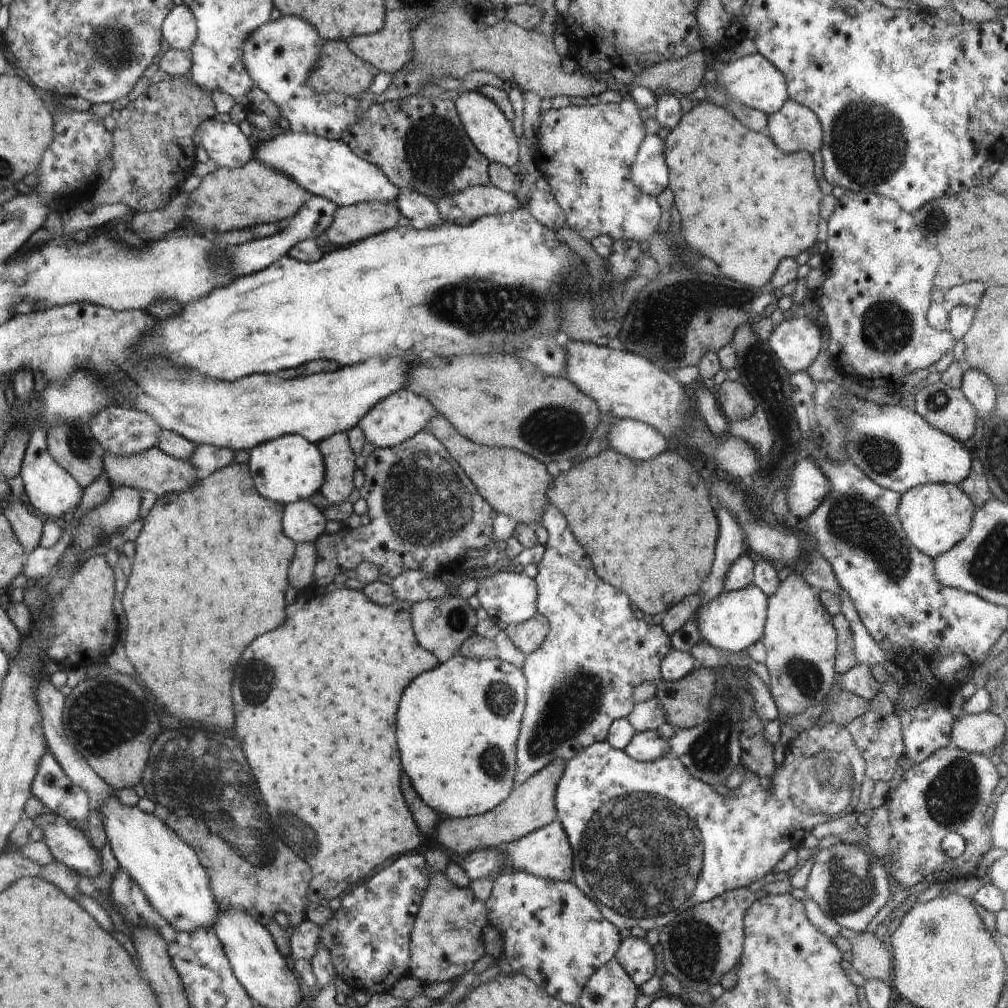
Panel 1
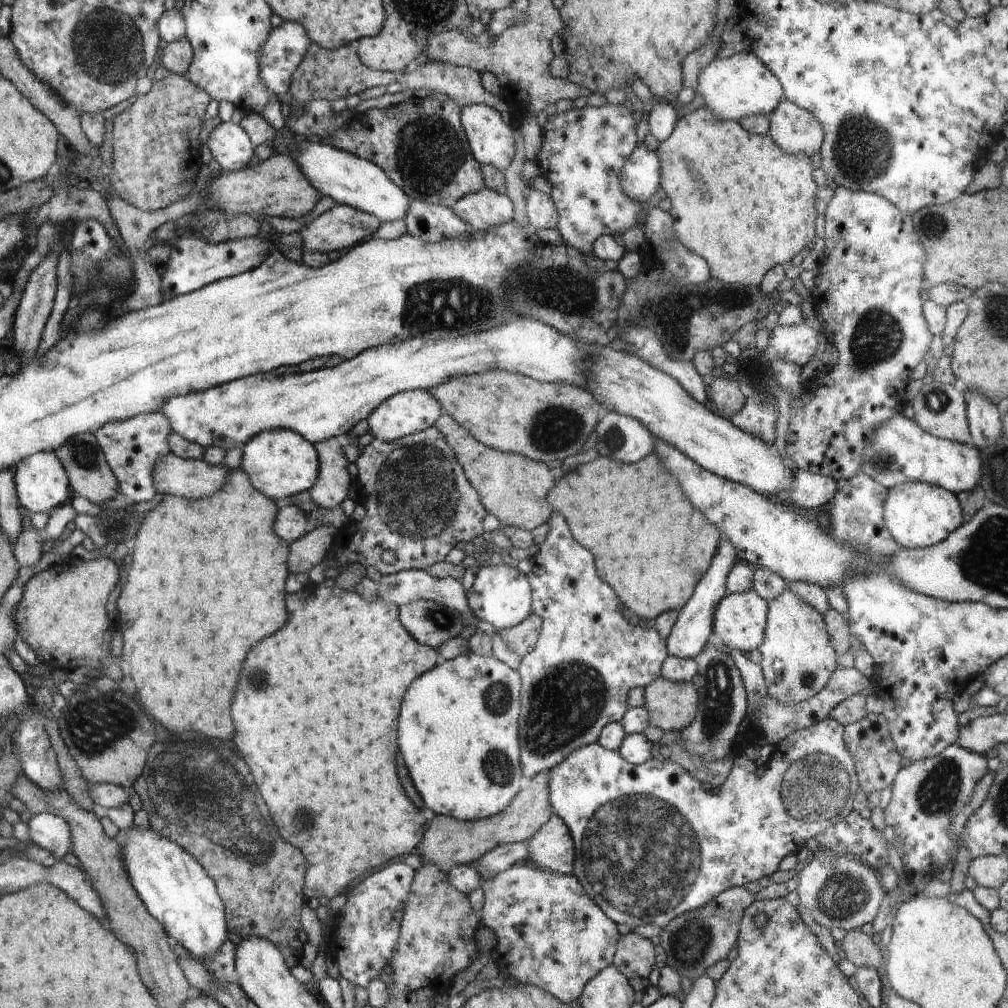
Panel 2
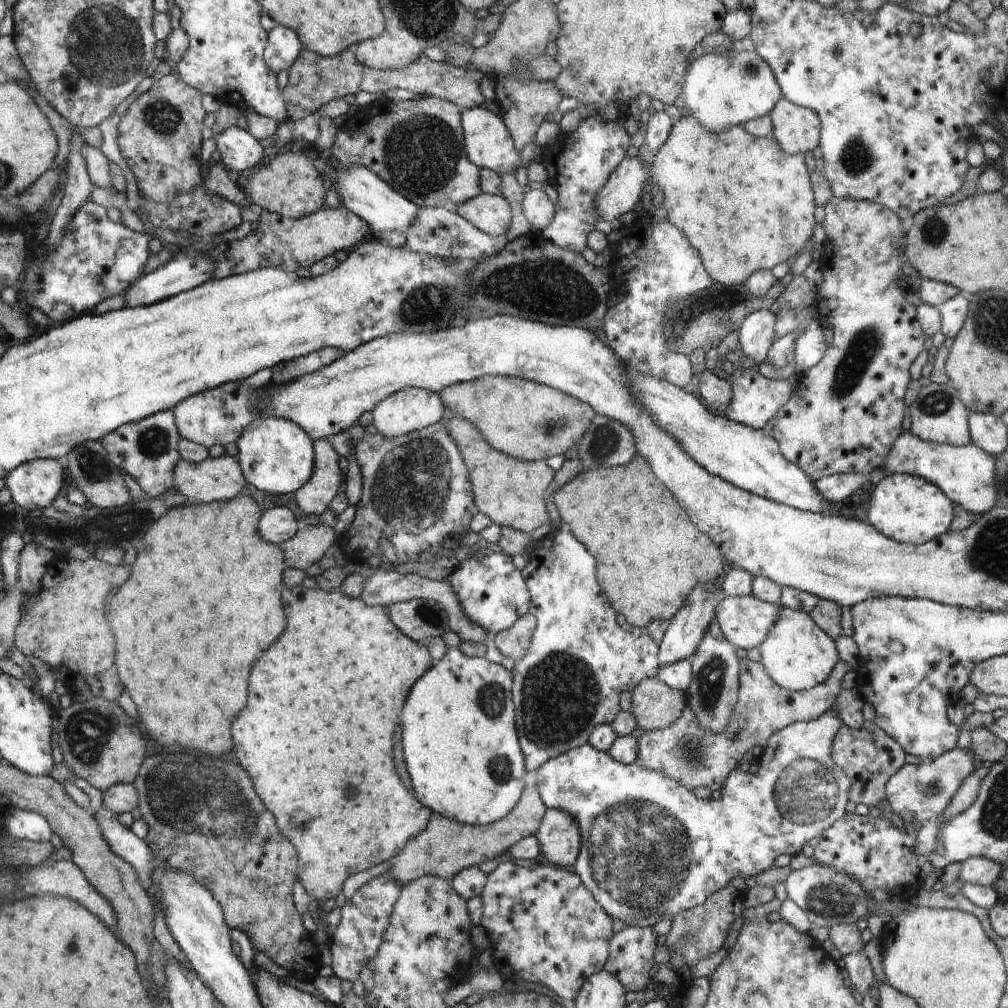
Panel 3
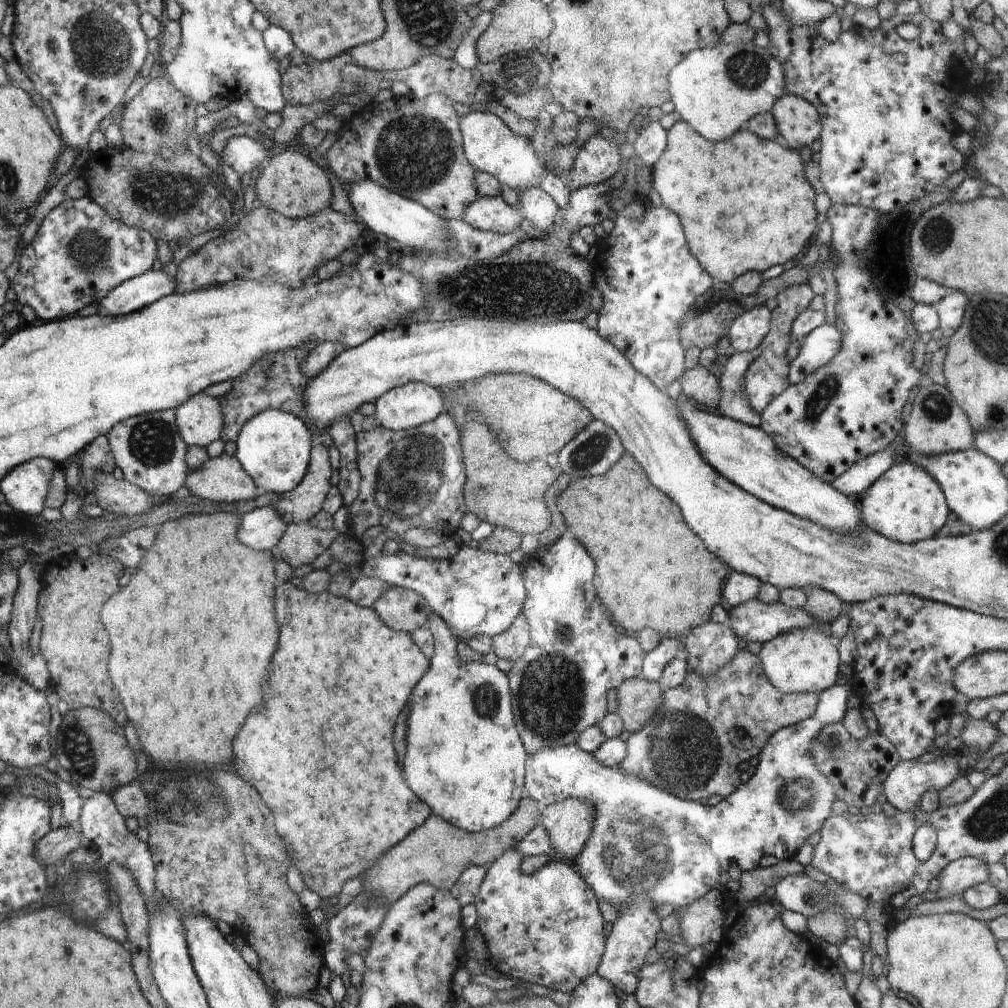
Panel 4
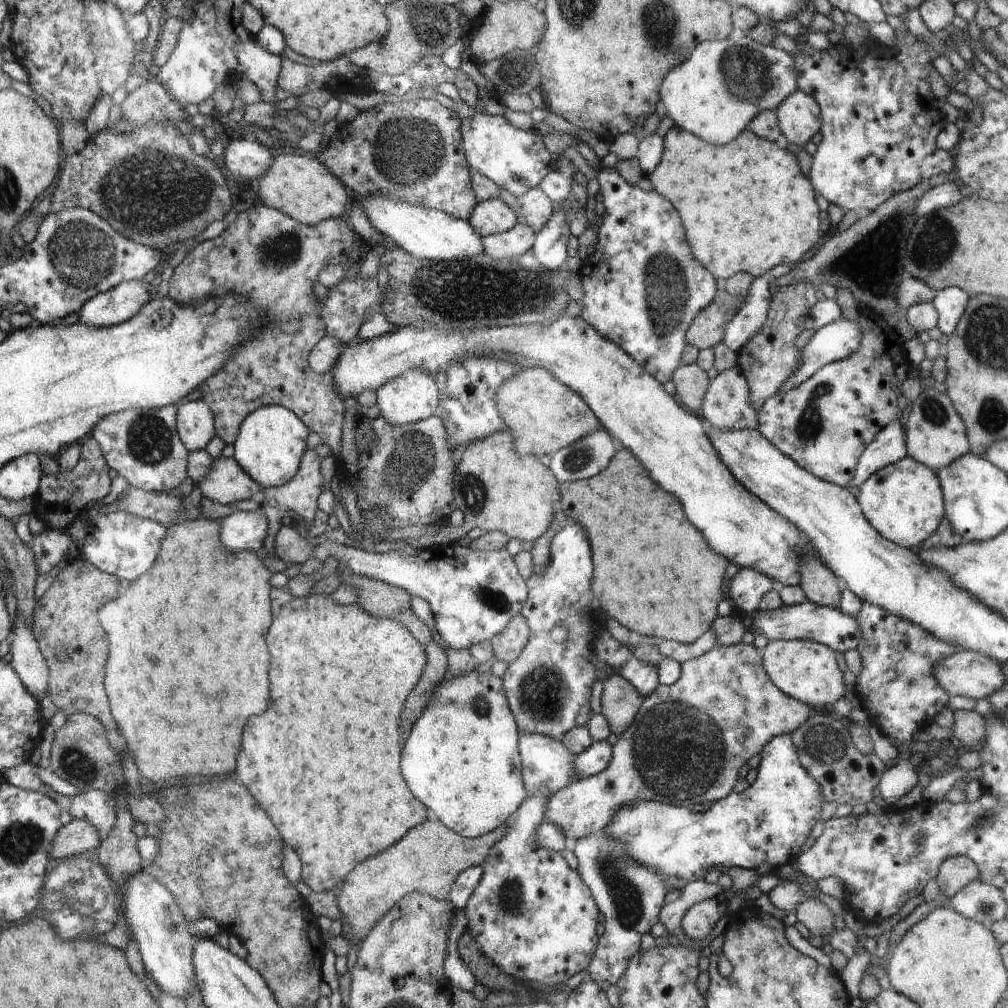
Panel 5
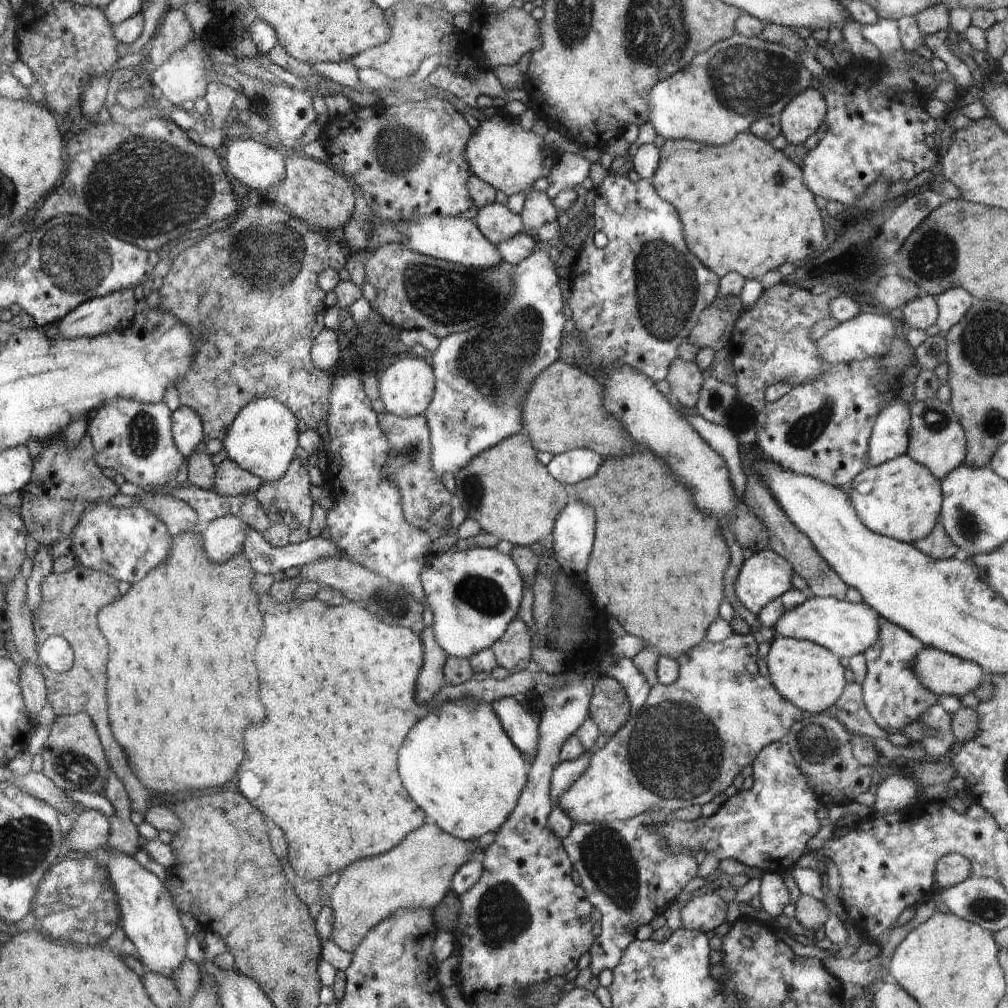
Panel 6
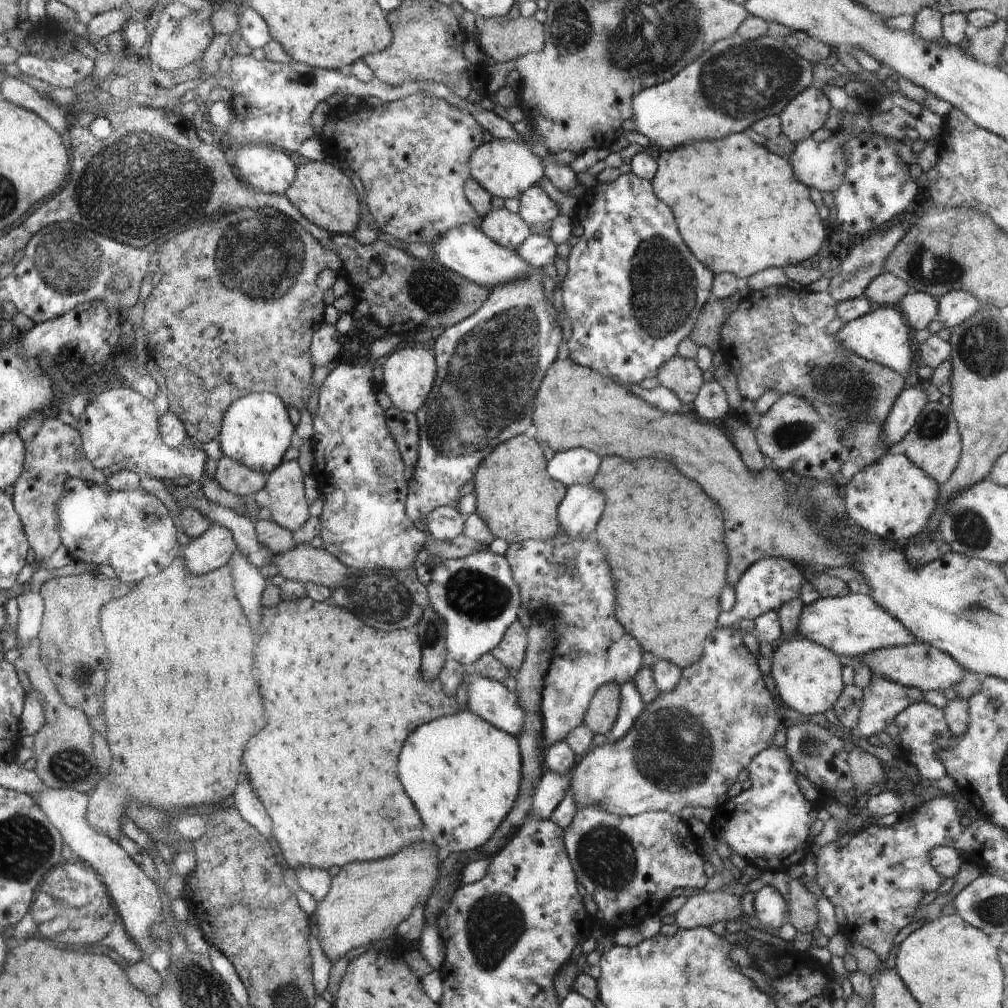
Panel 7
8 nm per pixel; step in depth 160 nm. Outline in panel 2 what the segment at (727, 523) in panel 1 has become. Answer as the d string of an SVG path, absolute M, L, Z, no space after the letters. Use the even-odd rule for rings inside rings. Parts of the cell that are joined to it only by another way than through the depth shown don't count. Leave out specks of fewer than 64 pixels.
M722 538L711 565L697 582L690 598L680 608L678 618L666 639L667 651L670 655L694 659L708 646L708 638L713 632L714 613L718 603L727 595L727 578L736 562L738 562L736 549L728 540Z

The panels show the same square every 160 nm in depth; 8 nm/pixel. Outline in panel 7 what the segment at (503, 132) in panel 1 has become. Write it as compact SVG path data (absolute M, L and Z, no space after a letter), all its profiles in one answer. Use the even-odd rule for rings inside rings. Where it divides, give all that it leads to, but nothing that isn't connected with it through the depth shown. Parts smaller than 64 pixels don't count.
M493 139L476 147L470 157L470 174L492 197L520 198L521 194L545 176L545 160L533 150L533 140L519 143L508 139Z

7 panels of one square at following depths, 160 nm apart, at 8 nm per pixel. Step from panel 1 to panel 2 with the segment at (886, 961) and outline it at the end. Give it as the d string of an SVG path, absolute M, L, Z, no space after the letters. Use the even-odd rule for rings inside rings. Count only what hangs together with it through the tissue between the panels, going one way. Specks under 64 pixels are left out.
M860 929L848 931L842 939L841 948L846 958L857 967L877 969L884 961L884 952L880 945L872 941L872 936Z

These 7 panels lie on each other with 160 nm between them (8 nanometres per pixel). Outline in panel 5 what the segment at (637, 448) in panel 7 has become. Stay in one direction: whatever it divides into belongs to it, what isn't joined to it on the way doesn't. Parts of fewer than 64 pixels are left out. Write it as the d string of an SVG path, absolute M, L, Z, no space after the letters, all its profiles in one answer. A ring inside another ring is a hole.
M527 368L502 385L498 390L498 407L508 424L508 431L514 436L518 455L554 455L580 438L603 429L601 420L590 410L582 396L558 382L552 372L544 368Z

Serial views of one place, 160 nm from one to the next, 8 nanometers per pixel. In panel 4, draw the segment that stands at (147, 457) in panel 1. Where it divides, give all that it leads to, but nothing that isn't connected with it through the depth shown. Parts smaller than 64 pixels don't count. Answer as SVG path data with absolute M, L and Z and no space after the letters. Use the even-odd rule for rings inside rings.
M225 452L218 457L209 457L209 460L200 468L191 470L186 478L185 486L191 494L211 500L216 504L252 500L259 494L265 493L257 487L253 478L250 478L241 462L235 456L230 456Z

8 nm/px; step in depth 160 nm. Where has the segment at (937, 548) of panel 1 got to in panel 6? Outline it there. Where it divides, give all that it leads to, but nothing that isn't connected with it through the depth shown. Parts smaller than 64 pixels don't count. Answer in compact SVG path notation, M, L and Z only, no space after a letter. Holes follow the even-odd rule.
M907 453L878 466L865 466L847 487L851 504L858 518L871 530L896 540L914 544L927 537L940 520L943 494L941 482L923 464L911 459Z

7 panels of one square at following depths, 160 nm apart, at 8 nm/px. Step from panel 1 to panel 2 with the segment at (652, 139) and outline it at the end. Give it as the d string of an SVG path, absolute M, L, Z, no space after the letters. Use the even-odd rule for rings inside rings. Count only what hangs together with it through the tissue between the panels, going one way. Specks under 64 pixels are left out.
M645 144L638 146L622 172L625 193L636 203L644 204L661 187L661 166L656 152Z

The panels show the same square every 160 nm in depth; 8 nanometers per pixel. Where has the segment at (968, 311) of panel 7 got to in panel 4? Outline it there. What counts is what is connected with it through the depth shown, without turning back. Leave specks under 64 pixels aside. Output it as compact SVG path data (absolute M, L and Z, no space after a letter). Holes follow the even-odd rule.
M952 290L935 304L944 337L950 338L961 327L968 301L969 296L965 293Z

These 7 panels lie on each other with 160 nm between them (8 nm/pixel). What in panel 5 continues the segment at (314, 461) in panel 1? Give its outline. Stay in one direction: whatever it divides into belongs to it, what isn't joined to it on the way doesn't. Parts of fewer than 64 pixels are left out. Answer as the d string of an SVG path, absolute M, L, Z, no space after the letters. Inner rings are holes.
M279 405L260 406L242 422L234 458L262 488L283 486L293 481L300 467L300 458L306 453L308 430L293 411Z

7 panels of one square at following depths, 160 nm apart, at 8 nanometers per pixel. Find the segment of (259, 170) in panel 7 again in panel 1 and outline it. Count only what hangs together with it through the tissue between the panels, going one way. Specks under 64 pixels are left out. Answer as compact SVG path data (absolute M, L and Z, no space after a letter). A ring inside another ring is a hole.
M211 118L201 124L199 131L206 154L216 162L218 167L235 169L244 166L248 160L254 158L248 138L232 121L224 124Z

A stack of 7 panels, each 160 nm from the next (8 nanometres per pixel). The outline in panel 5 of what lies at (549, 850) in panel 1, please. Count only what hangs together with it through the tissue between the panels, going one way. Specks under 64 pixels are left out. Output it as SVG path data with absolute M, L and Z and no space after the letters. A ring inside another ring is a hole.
M744 642L734 644L731 646L716 645L706 654L702 654L699 658L690 658L690 660L680 662L681 676L678 681L672 685L659 686L648 697L642 700L641 710L638 710L637 717L634 718L633 725L629 729L624 730L618 741L612 746L612 758L610 758L609 766L602 770L599 774L579 779L574 782L574 785L566 786L566 789L558 790L556 794L550 797L548 805L546 806L545 821L552 822L560 828L560 832L564 834L568 841L568 846L580 838L586 838L590 834L596 834L600 830L606 829L610 822L614 820L618 812L622 810L622 806L634 804L634 802L662 802L662 804L670 804L670 806L678 806L691 809L695 804L703 804L705 802L716 803L718 800L727 798L733 793L733 788L739 780L738 772L742 766L748 763L756 754L762 752L762 748L772 741L776 736L782 734L793 734L794 730L801 726L811 716L813 710L804 702L795 700L790 696L783 694L768 678L768 674L763 670L763 660L761 652L759 652L754 645L748 645ZM698 708L724 708L724 710L697 710Z

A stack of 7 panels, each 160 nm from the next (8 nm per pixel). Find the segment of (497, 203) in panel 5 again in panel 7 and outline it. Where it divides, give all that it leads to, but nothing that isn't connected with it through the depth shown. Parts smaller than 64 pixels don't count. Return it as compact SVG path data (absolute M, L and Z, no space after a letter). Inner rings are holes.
M506 208L491 209L484 217L480 229L494 242L513 251L524 244L532 233L519 213L512 213Z

